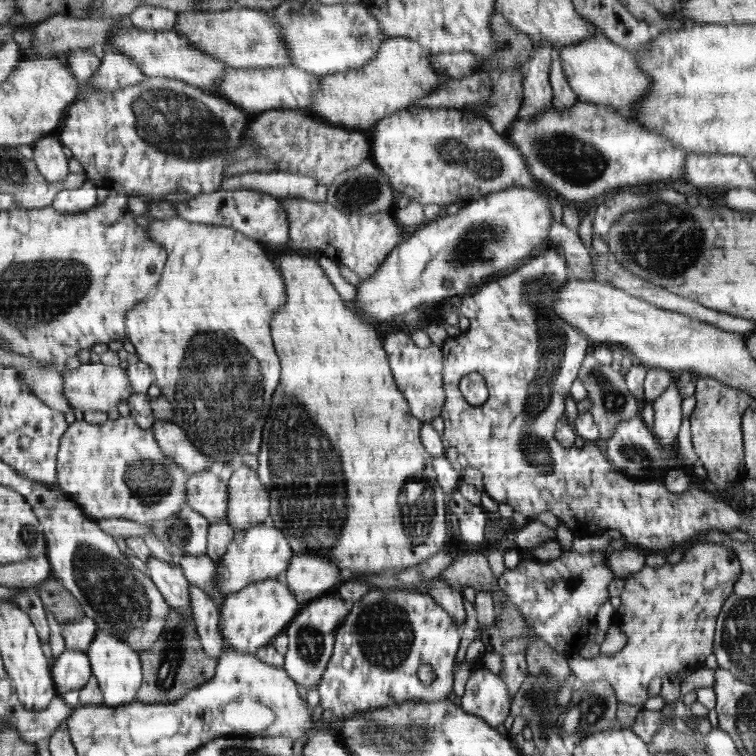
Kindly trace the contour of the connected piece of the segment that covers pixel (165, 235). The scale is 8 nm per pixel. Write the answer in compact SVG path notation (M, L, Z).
M174 216L172 219L156 220L152 218L151 221L148 227L149 236L152 240L164 244L164 248L168 248L168 268L164 268L164 280L160 280L158 290L152 291L152 296L148 300L142 300L134 306L134 309L128 310L124 322L127 339L135 346L139 361L152 368L156 386L160 387L161 395L172 404L172 408L175 410L176 415L173 421L187 430L187 436L194 442L196 448L200 448L200 452L204 453L204 456L210 456L214 462L223 462L223 464L232 462L233 466L237 468L242 464L242 456L258 454L258 450L260 450L264 420L270 414L272 394L280 380L280 362L278 362L275 346L270 338L270 322L272 322L272 316L282 306L285 306L286 300L288 300L286 281L282 280L280 272L276 272L274 262L268 258L268 254L264 252L264 248L258 242L254 242L252 238L246 238L243 233L237 232L231 227L192 223L180 216Z

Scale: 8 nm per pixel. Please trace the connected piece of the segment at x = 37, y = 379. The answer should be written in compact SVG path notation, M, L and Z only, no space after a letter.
M31 368L20 371L24 382L30 385L32 392L42 398L53 409L66 413L71 410L68 400L64 398L64 380L61 370L56 368Z

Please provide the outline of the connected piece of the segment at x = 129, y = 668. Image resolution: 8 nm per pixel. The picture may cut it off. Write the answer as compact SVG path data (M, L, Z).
M98 628L98 636L87 651L87 656L90 658L94 678L103 690L104 704L117 708L138 700L139 688L144 682L141 655L136 653L126 641L119 640L107 629Z

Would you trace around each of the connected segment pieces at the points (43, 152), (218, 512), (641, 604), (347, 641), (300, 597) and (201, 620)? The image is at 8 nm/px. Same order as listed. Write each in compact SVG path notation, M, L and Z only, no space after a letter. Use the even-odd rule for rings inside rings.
M44 137L32 145L34 153L34 162L40 175L47 180L48 183L60 183L68 177L68 156L62 152L62 144L52 137Z
M209 468L202 472L192 473L187 482L187 504L192 510L203 514L208 522L218 520L228 522L227 482L222 482L219 476L212 473Z
M701 540L685 551L676 564L642 567L625 578L621 603L616 609L616 622L627 637L626 645L610 657L568 657L574 676L582 684L607 681L618 703L638 708L649 700L648 688L654 678L674 675L683 682L704 667L707 656L713 653L716 618L740 578L740 570L740 559L732 547Z
M376 588L368 591L362 599L351 604L351 610L336 632L334 655L321 684L316 687L320 696L318 710L322 715L323 730L340 734L340 727L344 727L343 718L354 716L356 712L371 711L372 708L386 708L388 704L448 699L453 690L453 670L462 630L463 626L456 624L455 618L428 593ZM422 664L430 665L436 673L436 680L430 686L425 686L417 676L418 667Z
M294 554L282 577L300 604L307 605L341 582L341 573L326 556Z
M190 584L190 607L203 652L209 657L220 659L225 644L219 630L219 610L210 595Z

